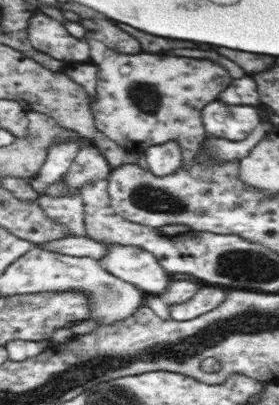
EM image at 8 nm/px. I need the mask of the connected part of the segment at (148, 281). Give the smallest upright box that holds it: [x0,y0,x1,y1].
[98,245,172,295]

